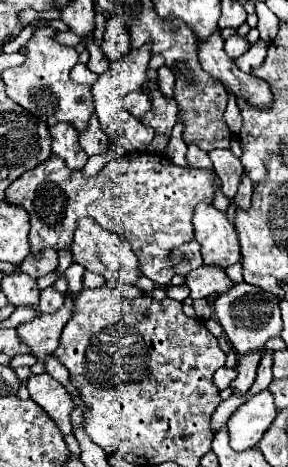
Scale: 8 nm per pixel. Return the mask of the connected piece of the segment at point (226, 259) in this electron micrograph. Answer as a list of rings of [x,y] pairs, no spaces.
[[[202,203],[196,207],[192,223],[208,267],[228,269],[230,265],[240,263],[240,245],[234,227],[226,219],[226,213],[218,211],[214,205]]]

